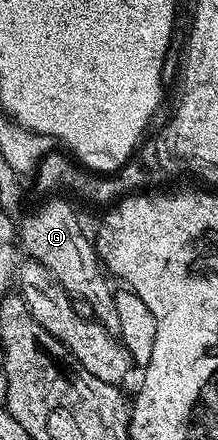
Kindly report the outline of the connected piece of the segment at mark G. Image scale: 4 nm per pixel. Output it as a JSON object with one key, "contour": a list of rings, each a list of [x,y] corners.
{"contour":[[[55,195],[44,200],[44,205],[36,207],[23,217],[19,225],[18,244],[32,261],[41,263],[55,278],[58,288],[72,298],[80,297],[89,302],[94,320],[113,334],[119,333],[116,290],[107,282],[108,274],[95,254],[95,247],[89,233],[83,230],[75,209],[62,196]]]}

